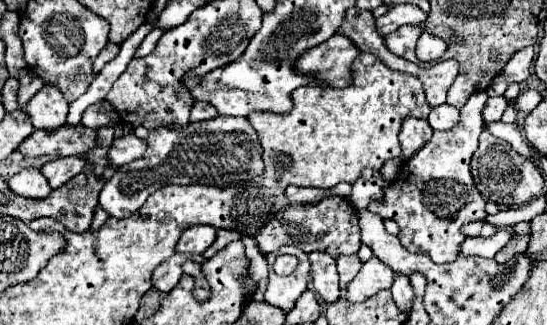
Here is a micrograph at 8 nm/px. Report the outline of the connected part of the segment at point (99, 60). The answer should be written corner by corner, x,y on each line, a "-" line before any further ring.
108,43
108,45
102,49
102,53
96,57
96,61
94,61
94,75
98,75
100,69
102,69
108,61
112,61
112,59
118,55
118,51
120,51
120,45

